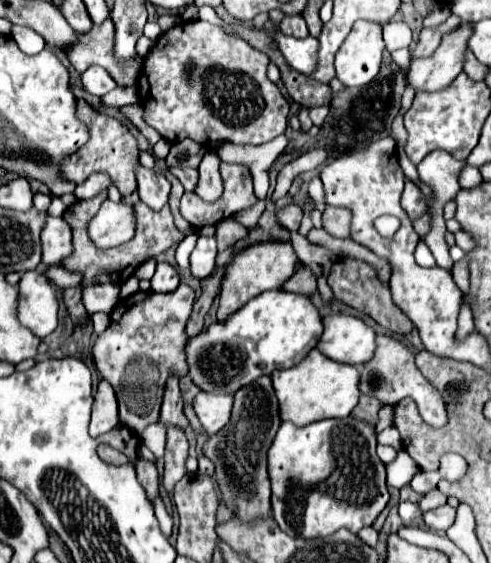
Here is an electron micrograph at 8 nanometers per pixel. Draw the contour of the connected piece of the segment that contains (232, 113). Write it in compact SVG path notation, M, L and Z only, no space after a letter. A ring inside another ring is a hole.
M200 19L178 23L156 39L156 45L144 59L142 75L138 79L140 99L146 109L144 119L170 143L178 143L186 137L200 141L206 147L210 143L226 141L240 145L268 143L286 131L290 113L290 103L284 99L280 89L268 81L268 63L270 59L264 53L252 49L246 41L224 33L218 25ZM188 65L192 65L190 75L186 75Z

